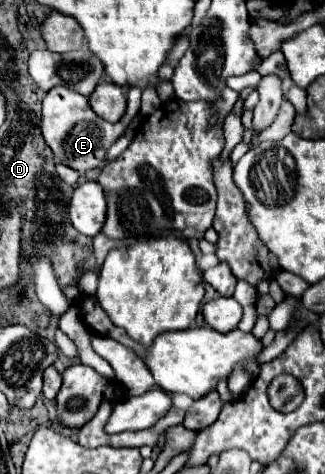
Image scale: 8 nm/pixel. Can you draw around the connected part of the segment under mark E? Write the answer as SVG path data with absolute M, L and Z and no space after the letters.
M54 86L42 104L42 136L46 140L46 144L52 148L56 160L60 164L66 164L74 170L78 170L80 174L92 168L100 168L106 160L108 148L126 132L130 120L140 111L140 94L142 90L138 86L132 86L127 94L127 110L126 114L120 118L120 122L110 124L104 122L102 118L98 118L98 114L90 108L88 98L66 88L66 86Z

